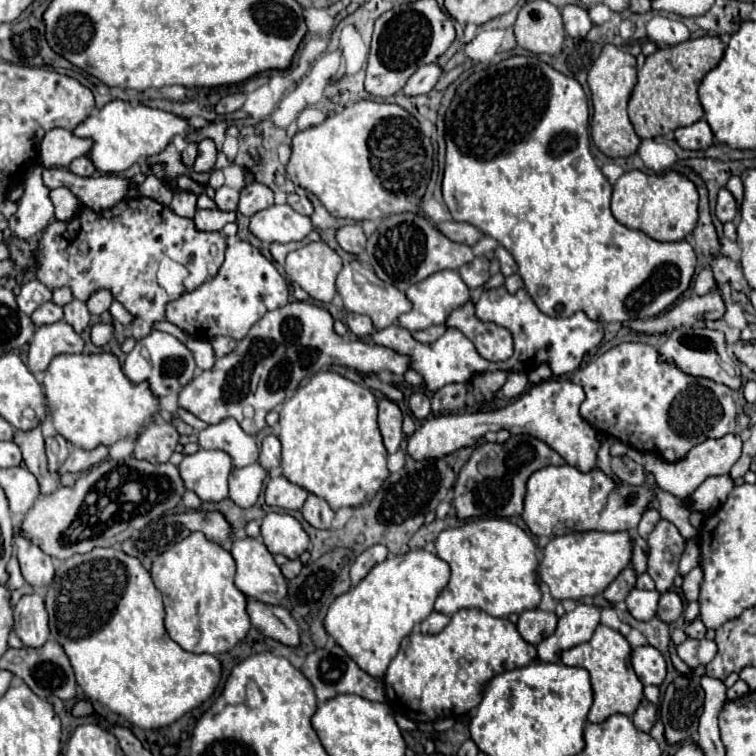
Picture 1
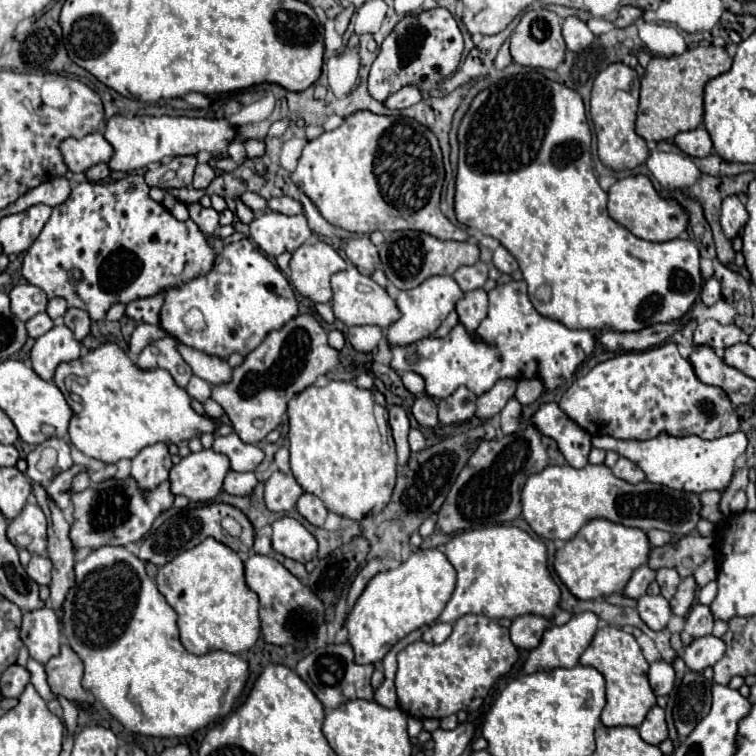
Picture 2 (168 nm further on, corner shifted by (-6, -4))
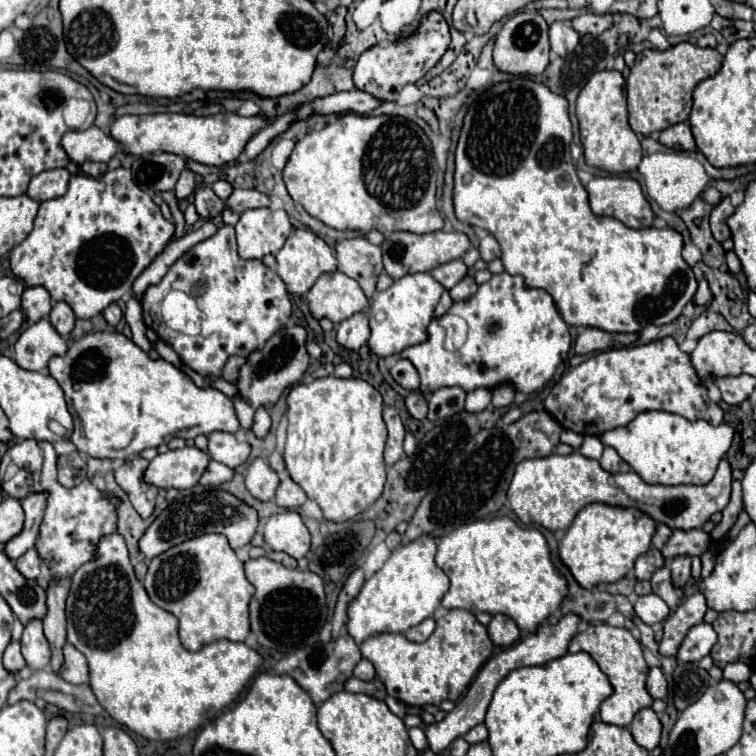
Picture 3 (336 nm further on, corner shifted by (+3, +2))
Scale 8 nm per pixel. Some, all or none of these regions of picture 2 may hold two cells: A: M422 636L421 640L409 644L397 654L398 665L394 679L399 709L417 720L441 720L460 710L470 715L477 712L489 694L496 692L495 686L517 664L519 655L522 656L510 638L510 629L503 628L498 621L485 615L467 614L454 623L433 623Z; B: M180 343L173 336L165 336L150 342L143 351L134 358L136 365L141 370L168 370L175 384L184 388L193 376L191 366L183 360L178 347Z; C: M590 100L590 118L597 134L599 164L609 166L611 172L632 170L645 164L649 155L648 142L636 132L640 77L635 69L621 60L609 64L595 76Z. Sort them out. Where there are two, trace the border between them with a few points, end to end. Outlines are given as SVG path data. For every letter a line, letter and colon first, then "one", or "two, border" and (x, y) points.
A: two, border (452, 623), (450, 633), (441, 643), (429, 643), (422, 640)
B: one
C: one

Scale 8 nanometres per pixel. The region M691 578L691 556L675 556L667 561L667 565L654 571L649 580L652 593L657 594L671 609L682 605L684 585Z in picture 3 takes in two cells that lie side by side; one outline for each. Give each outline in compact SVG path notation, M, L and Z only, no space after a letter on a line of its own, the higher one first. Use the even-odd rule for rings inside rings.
M675 556L675 559L667 561L666 565L672 573L673 584L676 587L684 587L691 578L691 556Z
M666 566L655 570L649 581L652 593L660 596L671 609L678 609L682 605L684 588L673 584L672 573Z

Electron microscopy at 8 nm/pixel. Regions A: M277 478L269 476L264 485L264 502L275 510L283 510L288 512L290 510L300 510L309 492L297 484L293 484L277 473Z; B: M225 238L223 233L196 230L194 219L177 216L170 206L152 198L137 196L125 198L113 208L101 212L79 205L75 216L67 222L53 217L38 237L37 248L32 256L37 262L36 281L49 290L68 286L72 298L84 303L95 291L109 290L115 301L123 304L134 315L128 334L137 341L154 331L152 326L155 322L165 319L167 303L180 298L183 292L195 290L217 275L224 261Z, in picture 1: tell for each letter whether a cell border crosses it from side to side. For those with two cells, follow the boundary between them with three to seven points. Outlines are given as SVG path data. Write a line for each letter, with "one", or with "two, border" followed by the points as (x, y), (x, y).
A: one
B: one

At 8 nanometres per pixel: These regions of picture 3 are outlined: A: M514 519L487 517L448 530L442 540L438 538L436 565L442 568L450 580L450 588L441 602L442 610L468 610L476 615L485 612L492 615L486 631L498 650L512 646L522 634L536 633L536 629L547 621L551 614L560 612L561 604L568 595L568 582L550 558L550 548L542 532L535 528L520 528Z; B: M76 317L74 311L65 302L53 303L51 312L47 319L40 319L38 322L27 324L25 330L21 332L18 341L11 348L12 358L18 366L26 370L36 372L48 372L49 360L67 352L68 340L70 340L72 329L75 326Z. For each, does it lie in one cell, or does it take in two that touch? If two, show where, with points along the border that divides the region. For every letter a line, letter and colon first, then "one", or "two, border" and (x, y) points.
A: two, border (492, 615), (494, 613), (507, 615), (522, 633)
B: two, border (48, 318), (51, 326), (67, 340)

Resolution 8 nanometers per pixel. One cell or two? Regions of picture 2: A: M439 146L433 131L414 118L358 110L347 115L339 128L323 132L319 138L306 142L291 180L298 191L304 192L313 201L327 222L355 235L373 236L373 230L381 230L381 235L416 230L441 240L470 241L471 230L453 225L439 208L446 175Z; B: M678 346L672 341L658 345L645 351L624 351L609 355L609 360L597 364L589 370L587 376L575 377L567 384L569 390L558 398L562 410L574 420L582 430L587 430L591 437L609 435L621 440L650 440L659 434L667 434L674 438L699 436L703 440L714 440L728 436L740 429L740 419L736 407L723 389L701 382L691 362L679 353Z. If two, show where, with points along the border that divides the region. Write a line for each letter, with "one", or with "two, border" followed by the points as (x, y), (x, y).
A: one
B: one

